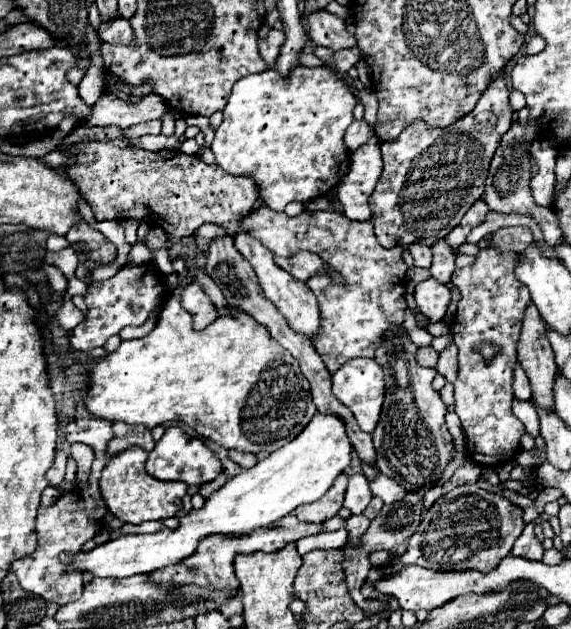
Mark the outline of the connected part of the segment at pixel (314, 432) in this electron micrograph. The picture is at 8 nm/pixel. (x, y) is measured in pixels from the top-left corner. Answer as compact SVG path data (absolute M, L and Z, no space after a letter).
M317 413L299 437L261 459L255 467L243 469L231 477L219 491L211 493L201 509L191 509L179 517L175 529L161 527L149 535L123 535L115 541L95 547L89 553L61 555L61 561L71 563L79 571L91 571L95 577L131 577L151 573L167 565L175 565L195 553L199 541L209 535L247 535L259 527L269 527L283 519L303 503L315 503L333 485L335 477L351 463L353 445L347 437L343 419Z

